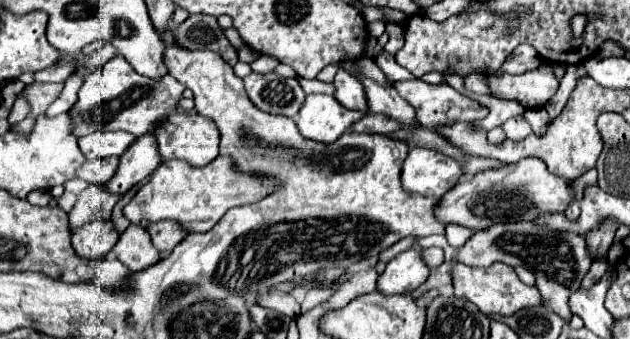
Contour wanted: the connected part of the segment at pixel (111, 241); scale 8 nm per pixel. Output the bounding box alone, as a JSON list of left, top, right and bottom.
[72,220,120,260]

